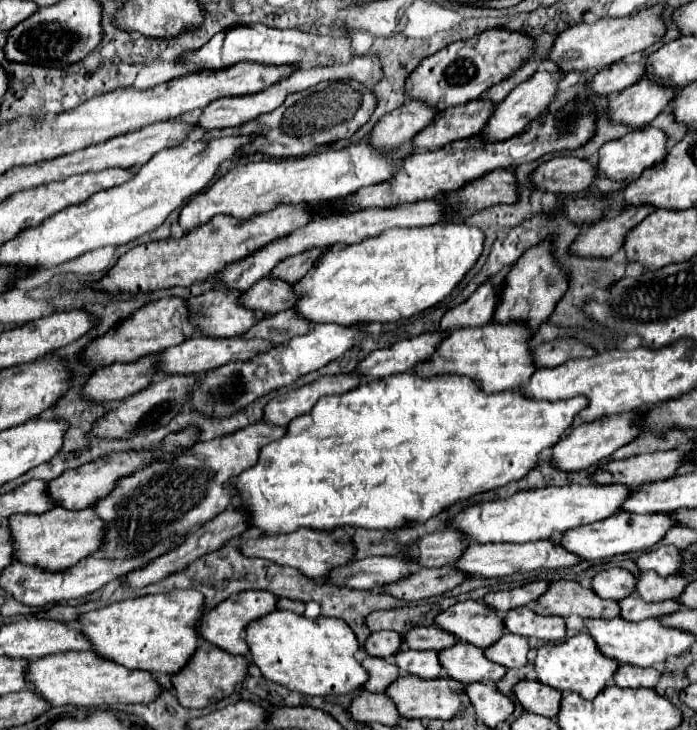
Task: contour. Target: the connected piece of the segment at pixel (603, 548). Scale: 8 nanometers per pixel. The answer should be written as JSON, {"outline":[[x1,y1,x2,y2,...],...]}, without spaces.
{"outline":[[619,513,613,517,607,517,603,521,591,523,591,525,581,525,577,529,567,531,559,543,583,557,583,559,603,559,603,557,613,557,613,555,621,555,621,553,631,553,631,551,647,551,651,547,655,547,669,529,673,529,677,525,677,521,673,521,671,515,667,513,645,513,645,515,637,515,637,513]]}

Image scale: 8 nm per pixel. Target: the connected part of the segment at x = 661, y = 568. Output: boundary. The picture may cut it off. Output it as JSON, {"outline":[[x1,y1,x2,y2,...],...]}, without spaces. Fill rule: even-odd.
{"outline":[[659,545,651,553,641,555,637,561,637,567,641,571,657,571,659,575,677,575,677,569,681,569,681,549,675,545]]}

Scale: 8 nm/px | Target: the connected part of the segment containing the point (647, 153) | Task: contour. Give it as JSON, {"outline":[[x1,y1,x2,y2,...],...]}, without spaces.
{"outline":[[645,127,645,129,637,129,631,131,627,135,623,135,621,139,609,141,599,149,599,159,597,159,597,173,599,175,607,175,607,179,611,181,629,181,629,179,637,179,641,175,643,169,653,167,655,163,661,163,667,155,667,137,655,129,655,127]]}

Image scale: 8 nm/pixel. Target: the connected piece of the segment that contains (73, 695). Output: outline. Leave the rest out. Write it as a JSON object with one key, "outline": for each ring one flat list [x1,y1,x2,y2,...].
{"outline":[[65,651,59,655,49,655,29,663,27,681,33,683,33,691,41,693,53,707,77,705,77,707,97,707,113,703,149,703,161,685,147,671,133,671,101,657,95,651]]}

